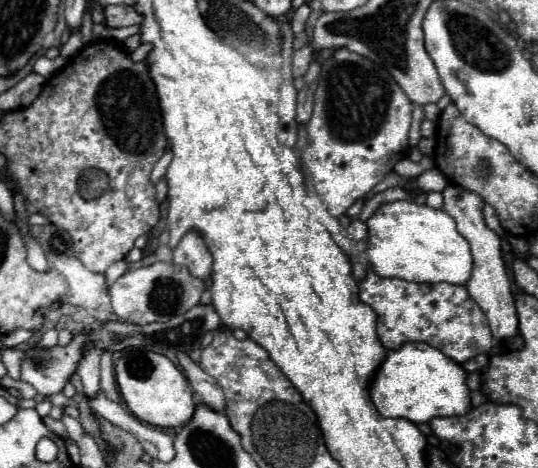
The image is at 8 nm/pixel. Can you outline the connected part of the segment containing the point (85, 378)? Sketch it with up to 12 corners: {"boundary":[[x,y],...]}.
{"boundary":[[86,346],[86,358],[78,362],[84,394],[100,388],[100,350]]}

